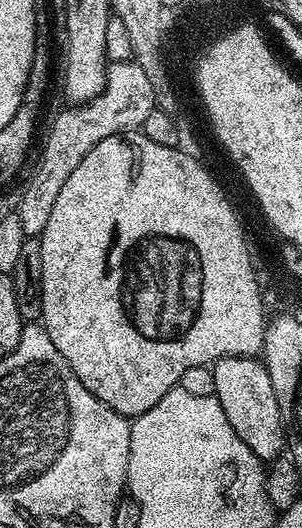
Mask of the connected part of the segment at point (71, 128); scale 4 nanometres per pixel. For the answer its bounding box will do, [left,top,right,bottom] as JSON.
[17,59,156,238]

